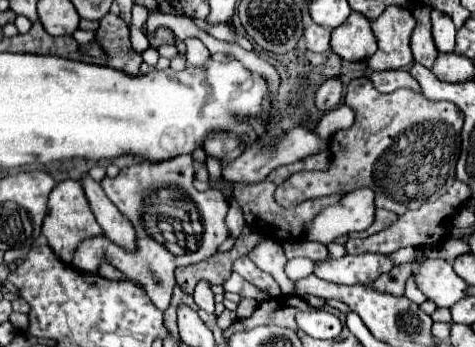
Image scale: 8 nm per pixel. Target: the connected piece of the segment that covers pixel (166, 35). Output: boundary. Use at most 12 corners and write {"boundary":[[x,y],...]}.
{"boundary":[[159,28],[155,34],[147,34],[153,48],[159,44],[173,44],[173,32]]}

